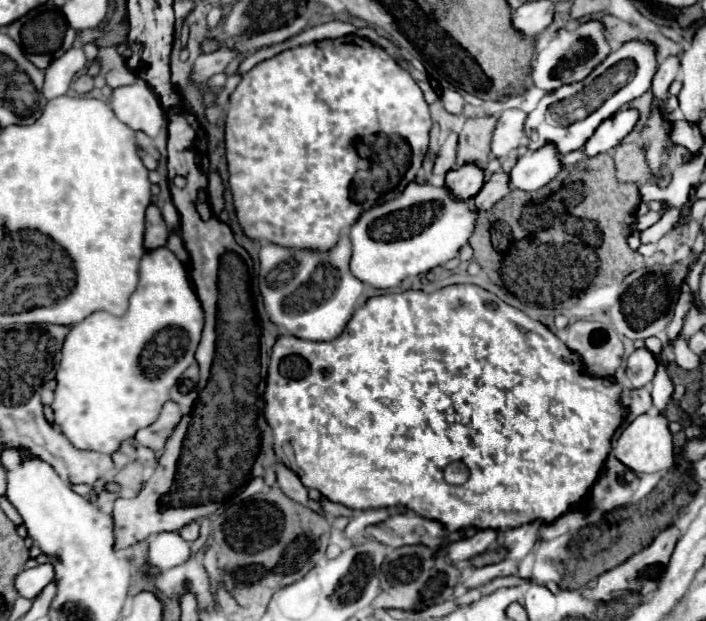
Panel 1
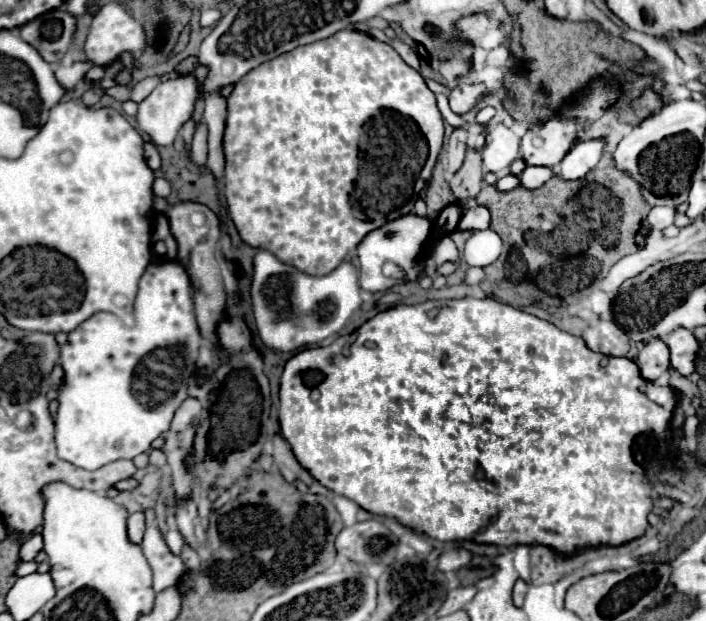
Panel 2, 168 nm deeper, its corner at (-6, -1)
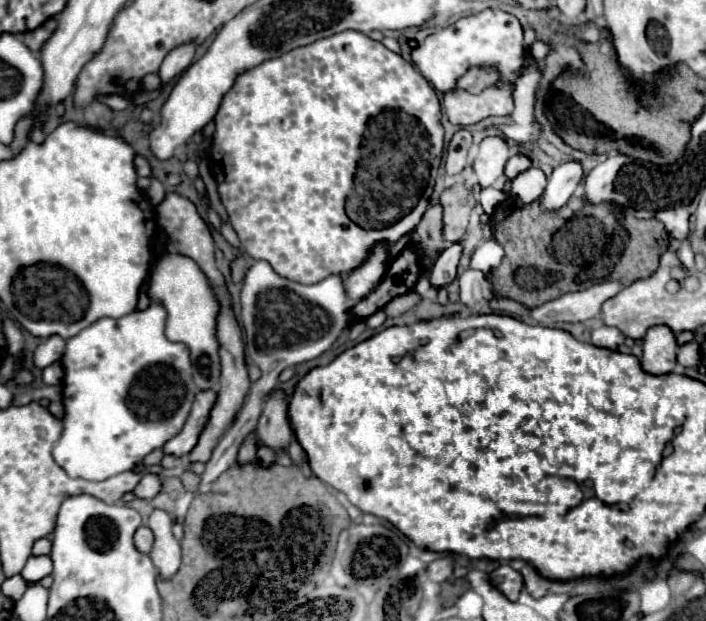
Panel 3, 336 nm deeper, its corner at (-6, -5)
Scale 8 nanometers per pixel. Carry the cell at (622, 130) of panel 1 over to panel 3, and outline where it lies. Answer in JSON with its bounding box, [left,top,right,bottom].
[543,160,585,210]

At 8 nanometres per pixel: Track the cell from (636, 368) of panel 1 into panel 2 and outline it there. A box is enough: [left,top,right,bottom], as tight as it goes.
[637,340,671,382]

